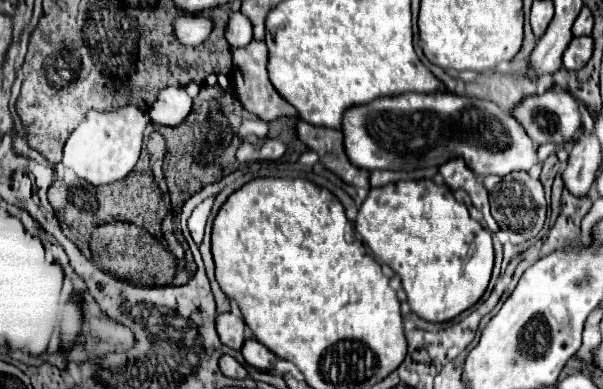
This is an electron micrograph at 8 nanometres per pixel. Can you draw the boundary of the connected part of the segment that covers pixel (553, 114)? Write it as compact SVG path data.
M547 90L545 94L531 94L527 98L523 98L515 110L513 116L519 118L519 124L523 126L523 130L527 132L527 136L537 144L549 144L549 142L559 142L559 134L565 142L571 142L581 126L581 114L579 114L579 106L575 102L575 98L567 92L553 92Z

